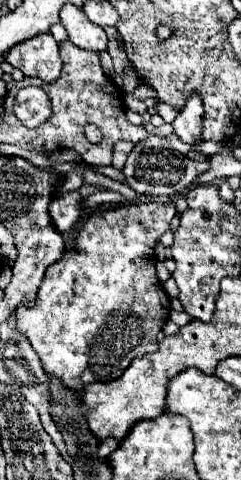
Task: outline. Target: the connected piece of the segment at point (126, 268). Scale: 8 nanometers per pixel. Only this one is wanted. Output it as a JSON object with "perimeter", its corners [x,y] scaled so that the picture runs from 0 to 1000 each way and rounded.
{"perimeter":[[[535,423],[427,444],[378,444],[336,469],[303,515],[220,548],[178,577],[137,640],[71,644],[71,681],[154,731],[178,769],[245,785],[295,810],[369,798],[436,798],[510,781],[560,744],[651,731],[651,694],[701,665],[701,619],[643,573],[643,506],[701,477],[734,435],[718,423]]]}

